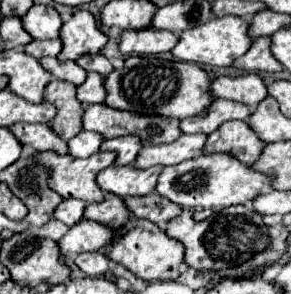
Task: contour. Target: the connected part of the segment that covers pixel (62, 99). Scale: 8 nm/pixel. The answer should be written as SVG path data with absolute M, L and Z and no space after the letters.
M52 78L50 84L46 86L44 100L56 104L56 108L58 108L58 114L56 114L56 118L52 122L54 132L58 132L66 140L74 138L78 132L82 132L84 102L78 102L74 84Z

